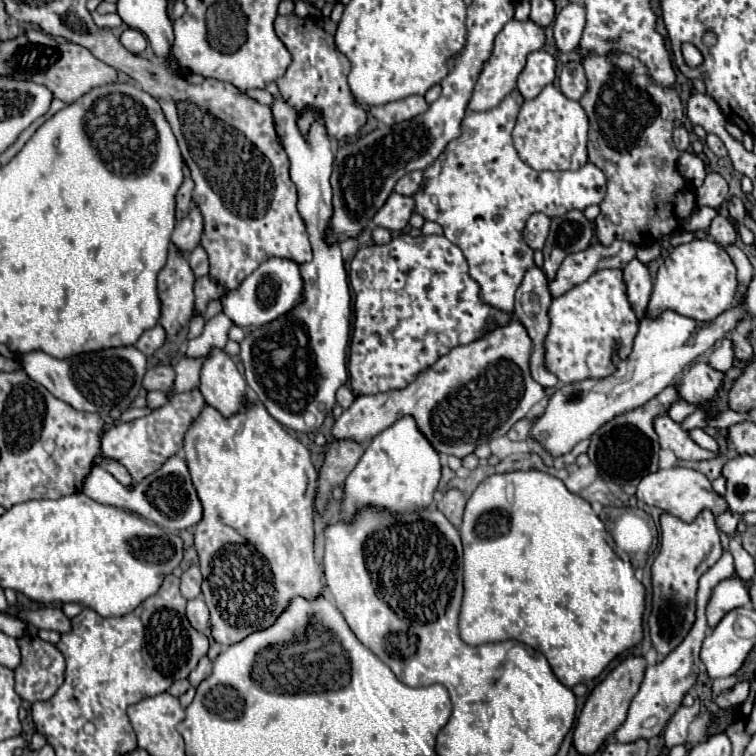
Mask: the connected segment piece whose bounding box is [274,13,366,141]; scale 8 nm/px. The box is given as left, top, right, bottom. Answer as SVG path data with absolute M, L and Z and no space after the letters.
M294 13L274 21L274 29L282 43L292 53L292 63L284 77L276 81L280 97L298 111L298 129L306 137L314 121L322 121L328 137L340 141L356 135L366 125L366 111L354 101L346 83L350 73L350 61L336 49L334 37L326 33L312 17L298 17Z

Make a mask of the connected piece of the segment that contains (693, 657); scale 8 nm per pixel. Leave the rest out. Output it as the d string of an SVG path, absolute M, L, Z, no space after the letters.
M724 551L724 555L720 557L720 561L700 577L700 587L698 587L698 597L696 597L696 609L698 609L698 621L694 623L694 629L690 629L690 633L686 635L686 641L682 641L682 645L678 645L678 649L674 649L674 653L670 653L662 663L656 663L652 667L646 669L646 675L642 679L642 685L638 689L638 693L634 695L632 703L630 703L630 711L628 711L628 719L624 721L624 725L614 733L614 739L620 743L630 743L636 739L652 739L656 735L660 735L666 727L666 723L670 721L670 717L676 713L676 709L682 705L684 695L696 685L696 677L700 671L700 647L702 641L708 633L708 623L706 623L706 603L710 599L712 589L734 575L734 561L730 551Z

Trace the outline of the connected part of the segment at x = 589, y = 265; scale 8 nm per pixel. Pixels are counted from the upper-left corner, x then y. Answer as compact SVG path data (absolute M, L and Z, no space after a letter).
M614 241L612 245L592 243L582 253L566 257L558 269L558 277L548 283L552 297L558 297L586 281L598 269L624 269L636 257L636 245L630 241Z

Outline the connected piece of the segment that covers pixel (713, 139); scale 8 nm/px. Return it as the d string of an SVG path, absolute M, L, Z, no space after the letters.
M708 135L708 137L706 137L706 145L710 147L710 151L712 151L716 157L726 157L726 155L728 155L724 143L722 143L716 135Z

